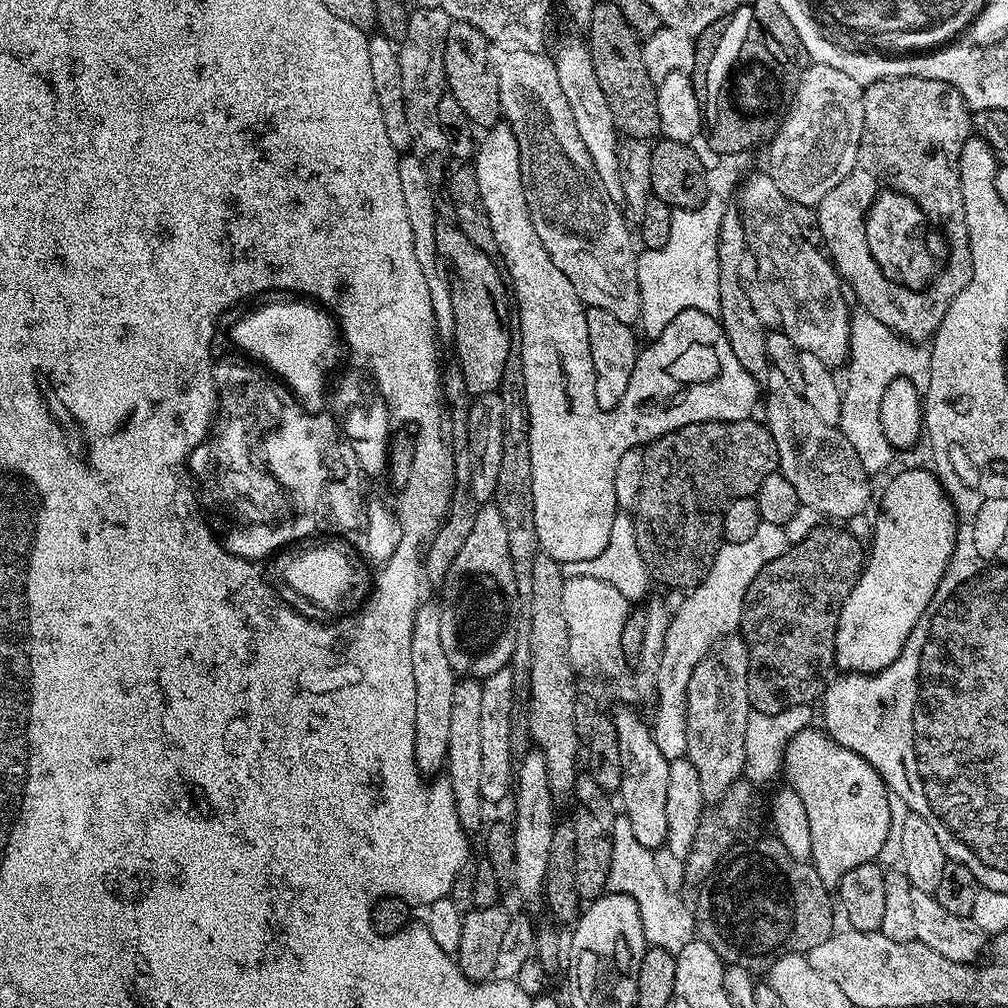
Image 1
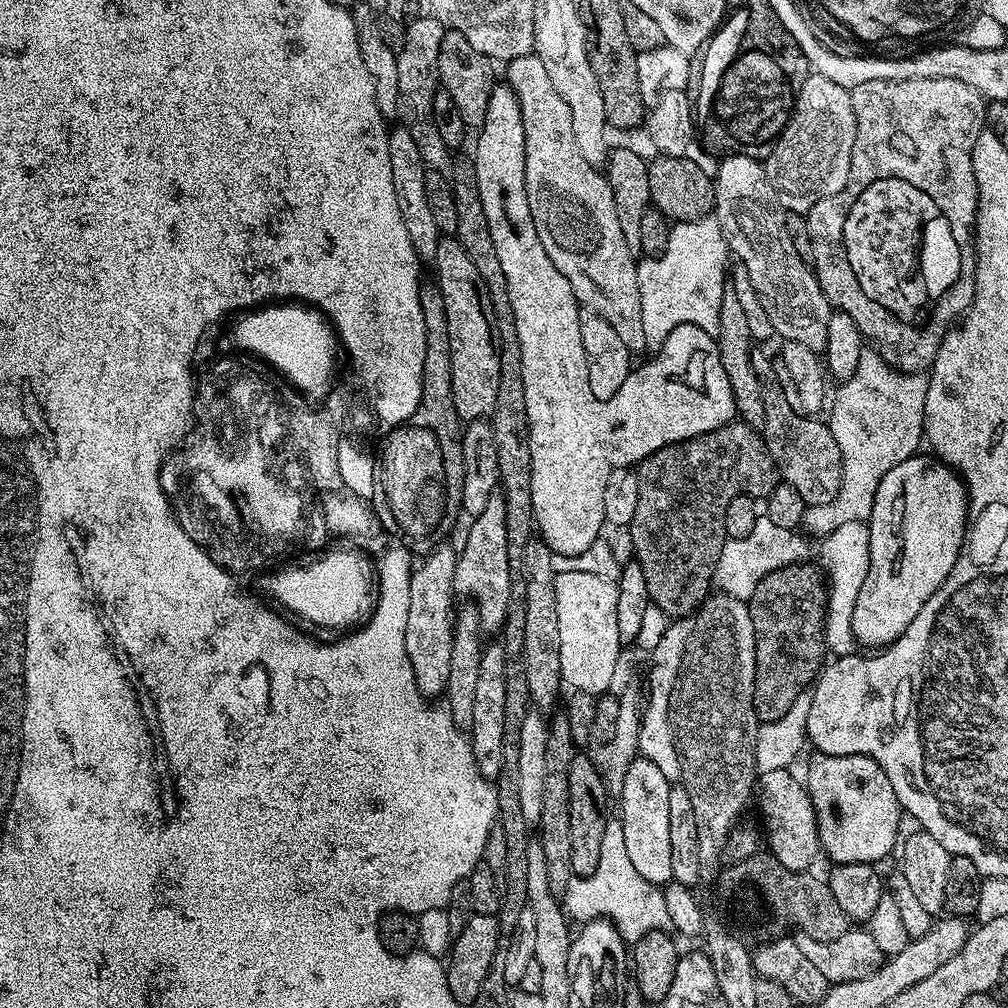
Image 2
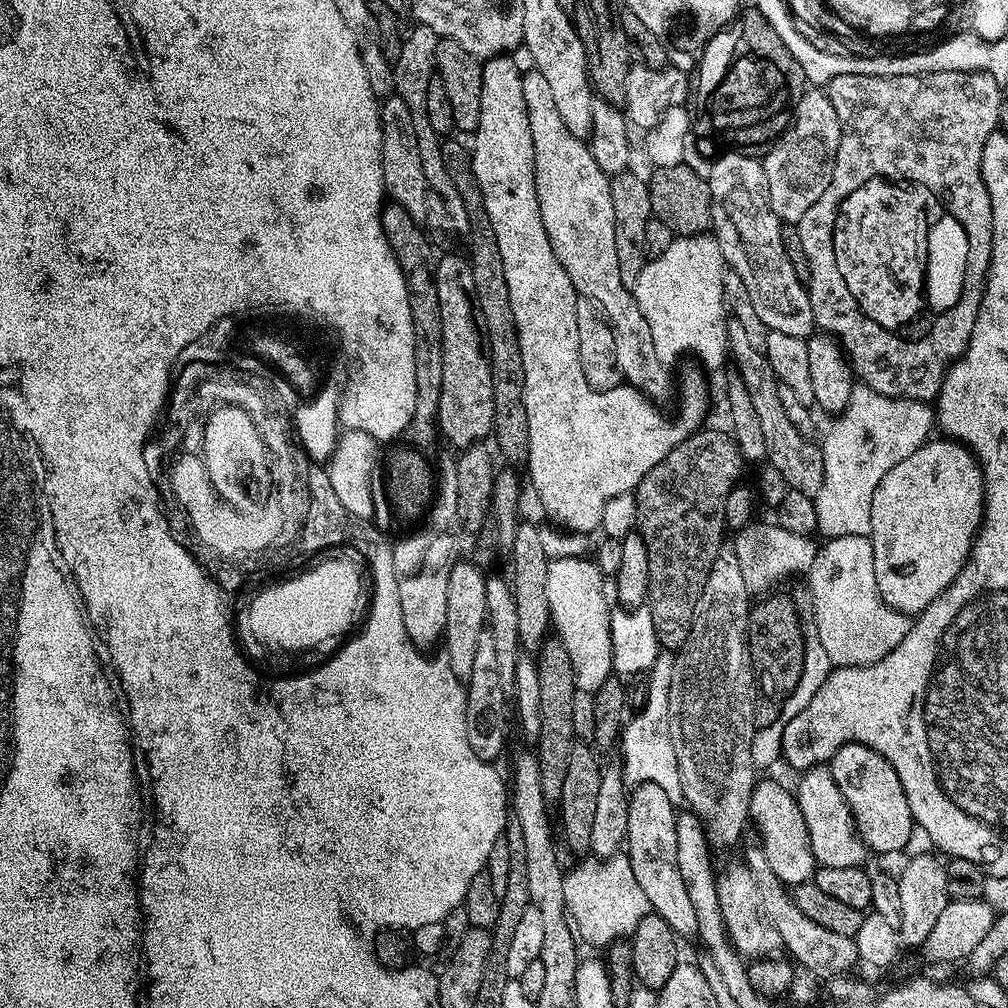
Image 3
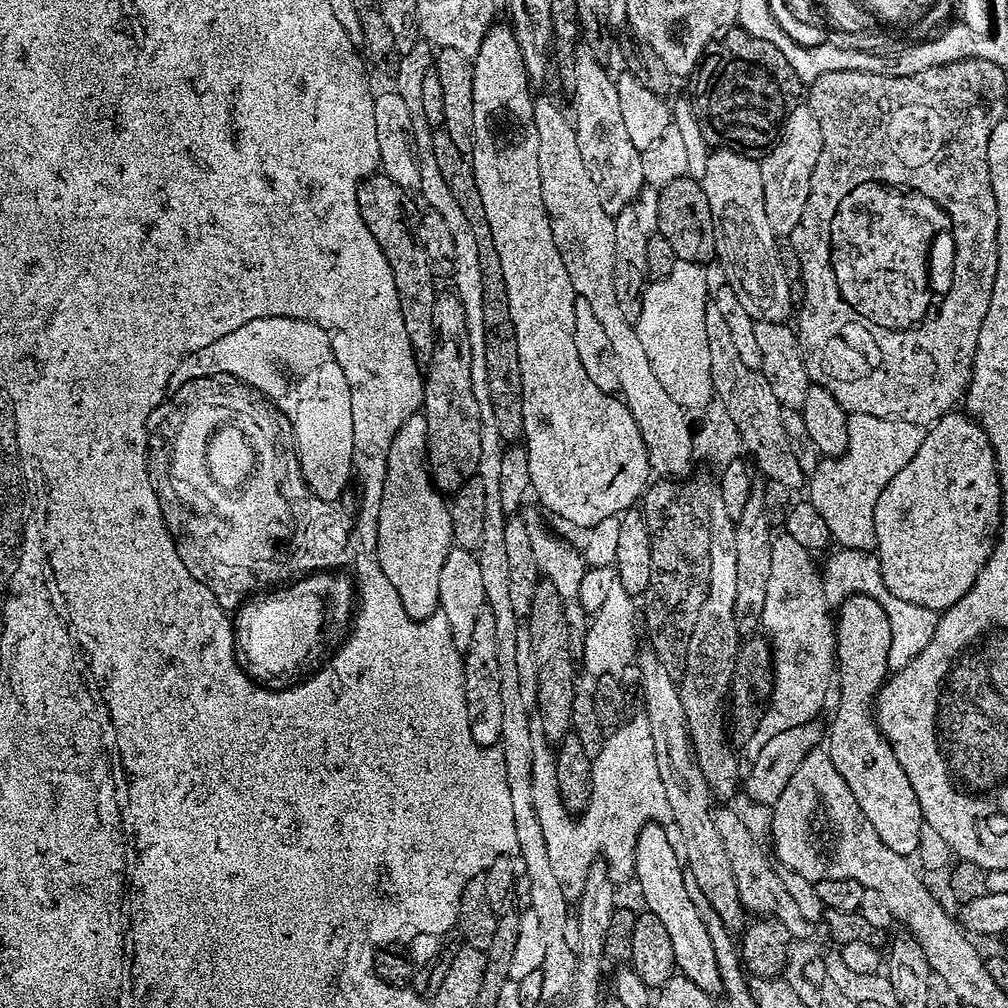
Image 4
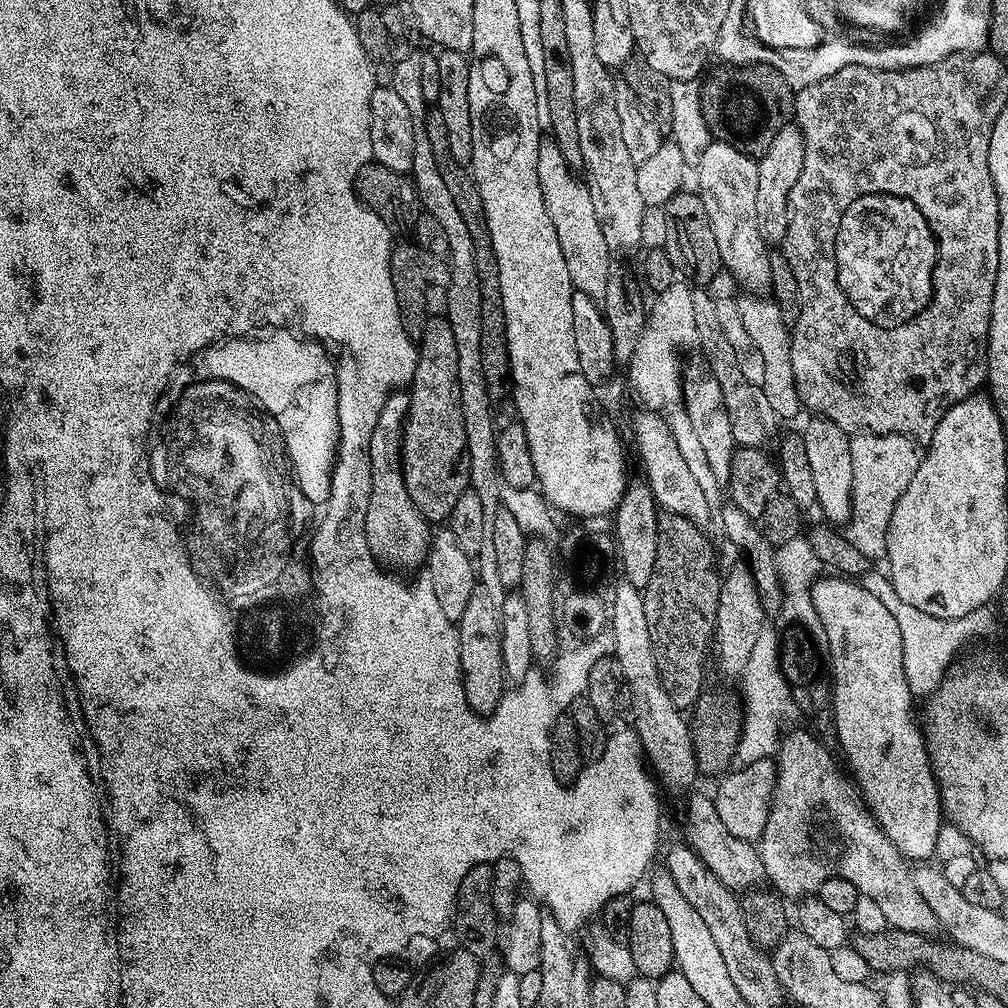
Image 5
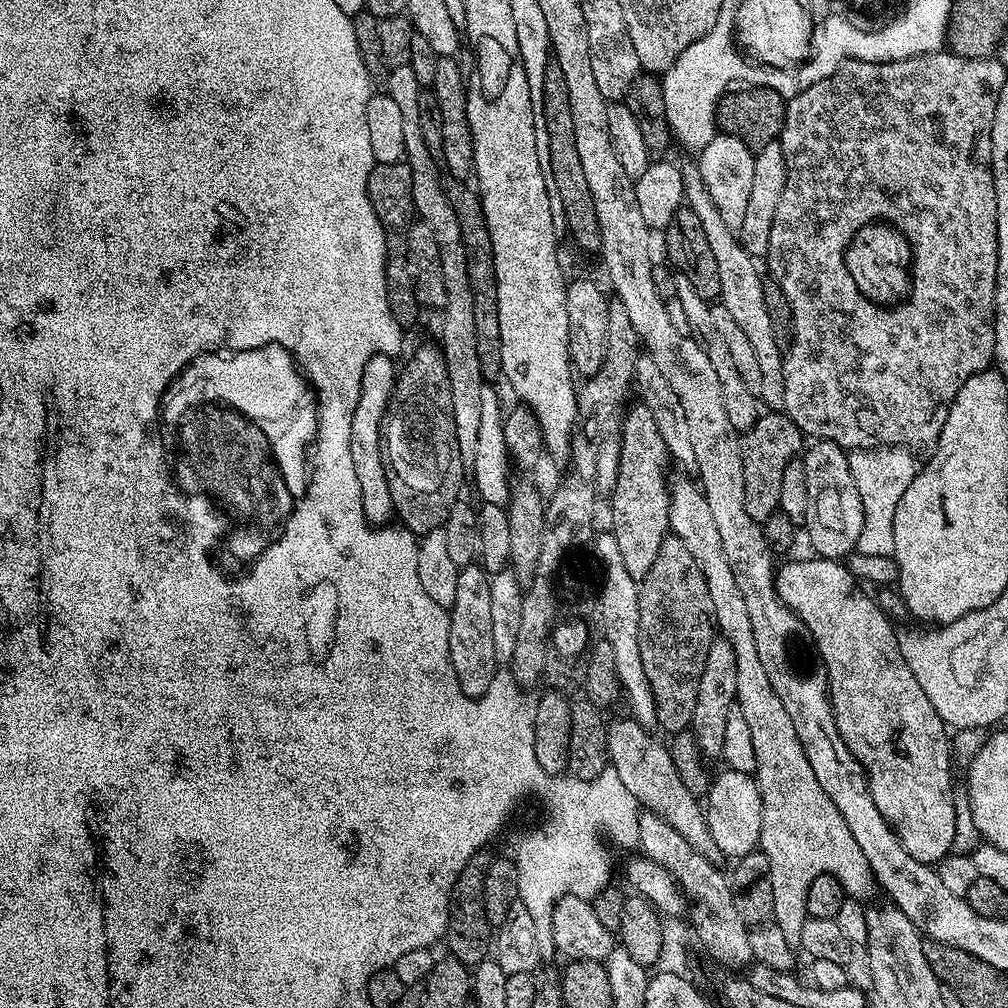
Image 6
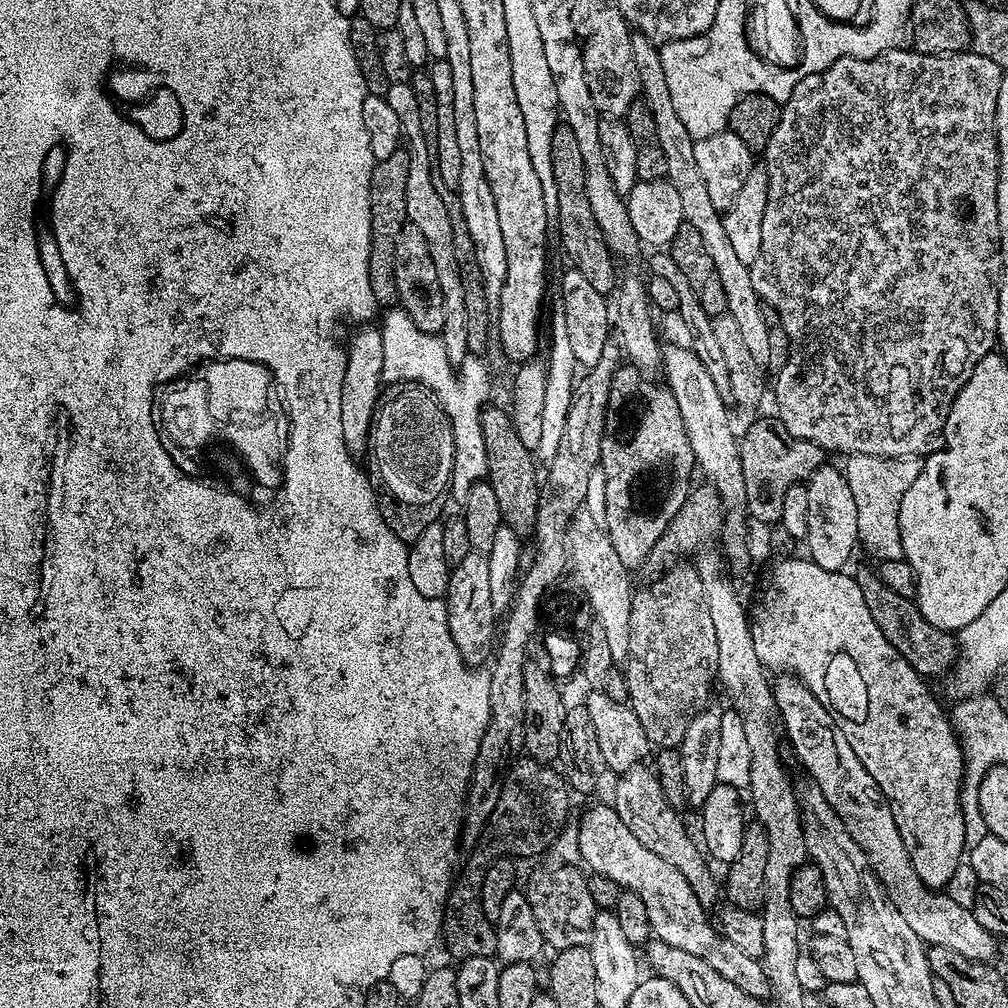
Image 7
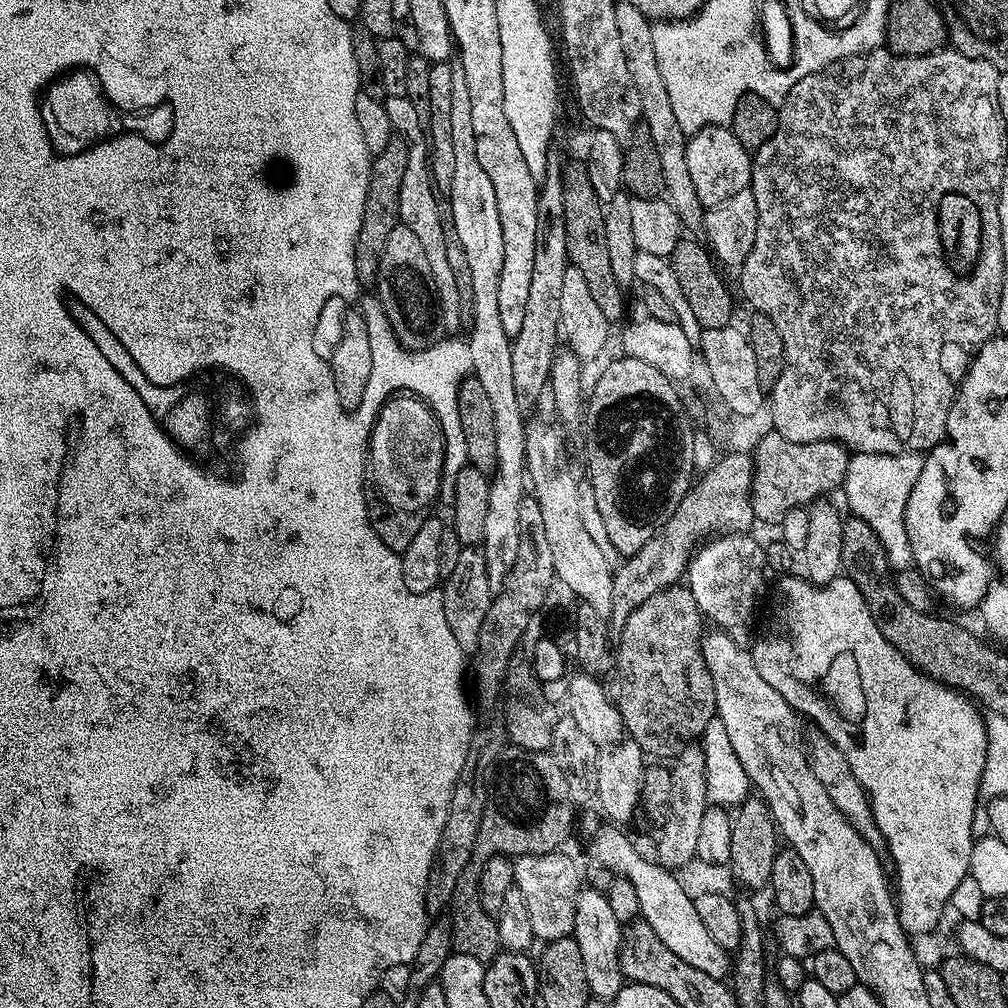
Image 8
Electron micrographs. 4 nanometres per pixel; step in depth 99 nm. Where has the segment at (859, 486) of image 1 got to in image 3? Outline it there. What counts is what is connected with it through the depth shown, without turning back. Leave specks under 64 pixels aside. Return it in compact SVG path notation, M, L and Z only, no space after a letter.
M735 318L729 319L726 327L728 351L731 359L736 359L735 371L744 379L746 390L750 392L750 402L754 402L754 411L758 414L758 423L762 426L762 434L766 438L767 463L774 470L778 470L778 474L782 474L791 491L816 497L824 481L824 463L820 444L800 434L787 420L786 413L782 410L781 399L778 398L781 385L777 381L774 370L768 365L768 359L764 357L763 351L750 346L750 341L746 339L746 330L742 330L742 326Z

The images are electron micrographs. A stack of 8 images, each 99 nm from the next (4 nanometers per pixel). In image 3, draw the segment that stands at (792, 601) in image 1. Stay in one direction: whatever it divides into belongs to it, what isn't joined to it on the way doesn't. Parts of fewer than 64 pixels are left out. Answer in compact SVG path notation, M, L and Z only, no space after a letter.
M765 595L761 604L753 603L748 613L748 653L752 659L752 671L759 695L768 699L761 699L754 708L757 725L761 728L778 720L777 708L784 704L798 684L804 660L806 628L800 625L800 616L786 597L772 595Z

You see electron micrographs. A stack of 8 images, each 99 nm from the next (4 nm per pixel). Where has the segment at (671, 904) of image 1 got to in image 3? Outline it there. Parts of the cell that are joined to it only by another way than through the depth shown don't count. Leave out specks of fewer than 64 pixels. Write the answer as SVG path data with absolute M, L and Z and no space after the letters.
M617 854L602 861L586 858L563 878L563 902L577 937L584 943L604 946L616 938L631 937L642 918L651 911L648 897L634 877L627 855Z

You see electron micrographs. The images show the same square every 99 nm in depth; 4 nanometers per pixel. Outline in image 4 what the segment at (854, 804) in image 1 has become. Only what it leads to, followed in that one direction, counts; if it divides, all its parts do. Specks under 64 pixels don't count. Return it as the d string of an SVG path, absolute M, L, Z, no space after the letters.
M852 596L839 605L835 617L836 628L836 663L838 665L838 684L848 688L840 696L836 704L836 713L832 716L832 725L826 728L826 751L830 762L834 762L834 770L846 778L846 786L850 786L850 794L862 806L862 814L870 818L870 826L874 826L878 838L890 846L898 854L911 857L919 846L919 835L924 825L922 806L918 806L918 794L914 794L914 786L910 786L910 778L906 778L906 770L898 762L890 742L880 733L874 715L874 697L890 675L887 655L890 654L890 621L886 618L882 606L868 596Z

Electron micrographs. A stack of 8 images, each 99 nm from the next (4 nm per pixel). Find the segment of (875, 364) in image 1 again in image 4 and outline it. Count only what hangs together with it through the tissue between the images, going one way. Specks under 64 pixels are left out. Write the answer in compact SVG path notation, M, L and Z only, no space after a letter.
M854 412L848 416L848 430L848 448L838 457L819 461L807 481L806 492L809 492L810 503L826 521L833 541L841 549L871 552L876 547L874 506L878 502L878 494L882 494L890 478L894 478L894 474L898 474L914 454L918 454L925 429L914 422Z

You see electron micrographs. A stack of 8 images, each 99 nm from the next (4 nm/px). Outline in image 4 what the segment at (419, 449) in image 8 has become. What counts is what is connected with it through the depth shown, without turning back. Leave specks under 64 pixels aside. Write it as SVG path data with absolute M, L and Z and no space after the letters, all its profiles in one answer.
M437 291L434 302L434 330L436 341L432 351L432 360L423 373L424 403L422 411L428 427L428 462L441 493L453 494L464 482L476 476L478 458L482 454L482 438L480 437L480 415L478 414L478 398L474 398L474 386L470 380L470 342L466 334L466 314L462 310L462 302L455 291Z

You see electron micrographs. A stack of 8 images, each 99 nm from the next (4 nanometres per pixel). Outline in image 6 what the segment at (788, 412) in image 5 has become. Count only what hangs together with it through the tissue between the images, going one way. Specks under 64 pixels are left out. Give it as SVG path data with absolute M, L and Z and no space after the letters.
M699 163L679 165L684 187L684 204L694 214L698 214L698 222L702 222L702 231L706 234L706 242L710 242L710 251L718 262L718 278L720 279L719 303L730 310L734 322L746 334L754 354L758 357L758 370L762 370L762 382L758 389L759 399L768 410L780 410L784 406L784 357L778 342L774 342L774 326L770 326L769 311L763 297L765 281L760 280L760 272L756 269L757 261L740 243L737 233L718 214L718 206L714 206L714 198L710 198L710 190L706 190L706 182L702 182Z

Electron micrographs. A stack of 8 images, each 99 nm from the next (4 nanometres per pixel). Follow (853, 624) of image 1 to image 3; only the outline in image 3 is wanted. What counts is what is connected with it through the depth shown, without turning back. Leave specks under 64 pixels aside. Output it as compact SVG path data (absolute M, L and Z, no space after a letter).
M929 439L928 443L922 445L918 450L914 450L914 454L910 454L910 458L906 458L906 462L898 462L898 466L894 466L894 470L890 470L890 474L886 474L886 478L882 478L882 482L878 482L878 490L874 490L874 502L870 506L870 522L872 523L870 539L873 544L874 573L880 596L894 611L907 614L924 612L926 606L930 606L930 602L934 602L934 598L941 596L950 586L950 582L954 582L954 578L958 578L969 554L972 553L972 544L976 541L976 533L980 531L980 524L984 521L984 475L980 469L980 463L976 461L976 455L973 454L971 448L967 448L966 445L960 444L954 439L936 439Z

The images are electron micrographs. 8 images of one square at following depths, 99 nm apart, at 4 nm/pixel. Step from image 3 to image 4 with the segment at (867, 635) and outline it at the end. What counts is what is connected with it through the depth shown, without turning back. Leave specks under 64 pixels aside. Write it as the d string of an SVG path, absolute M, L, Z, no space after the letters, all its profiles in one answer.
M853 548L837 549L836 553L827 560L826 564L823 563L821 574L824 594L830 606L839 606L852 596L868 596L874 598L882 606L882 610L885 610L886 618L890 621L891 644L887 660L891 671L896 671L907 666L929 644L929 640L933 637L934 630L937 628L939 613L933 611L932 608L918 607L914 603L906 603L904 599L890 594L890 590L887 590L886 584L882 580L881 564L877 553L873 551L858 551Z

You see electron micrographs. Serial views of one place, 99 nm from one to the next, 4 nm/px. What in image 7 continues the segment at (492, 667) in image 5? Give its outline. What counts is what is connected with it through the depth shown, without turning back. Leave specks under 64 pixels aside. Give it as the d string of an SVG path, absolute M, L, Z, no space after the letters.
M470 551L462 562L450 568L446 603L450 638L454 638L458 654L462 654L469 668L479 669L484 666L480 664L487 665L494 652L494 637L498 632L498 610L494 602L490 602L490 566L485 553Z

